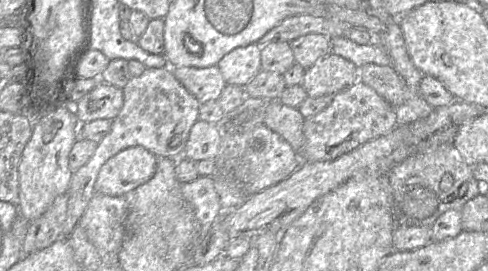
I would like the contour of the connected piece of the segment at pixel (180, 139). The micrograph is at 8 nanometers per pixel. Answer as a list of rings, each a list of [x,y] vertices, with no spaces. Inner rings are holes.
[[[146,68],[137,76],[131,77],[123,90],[123,105],[113,119],[109,132],[82,167],[73,172],[67,191],[68,202],[62,237],[69,237],[79,223],[90,199],[95,193],[95,182],[102,165],[123,149],[142,146],[157,158],[180,158],[189,137],[190,129],[199,119],[200,103],[178,81],[172,68]]]

